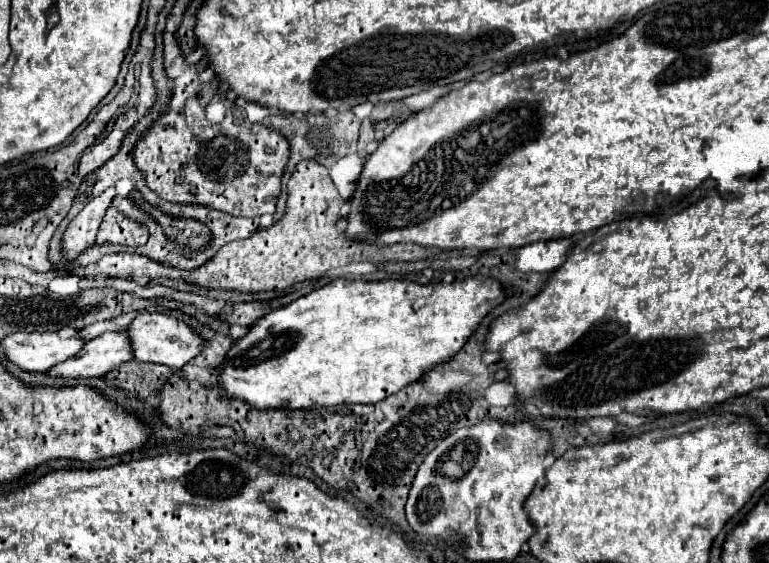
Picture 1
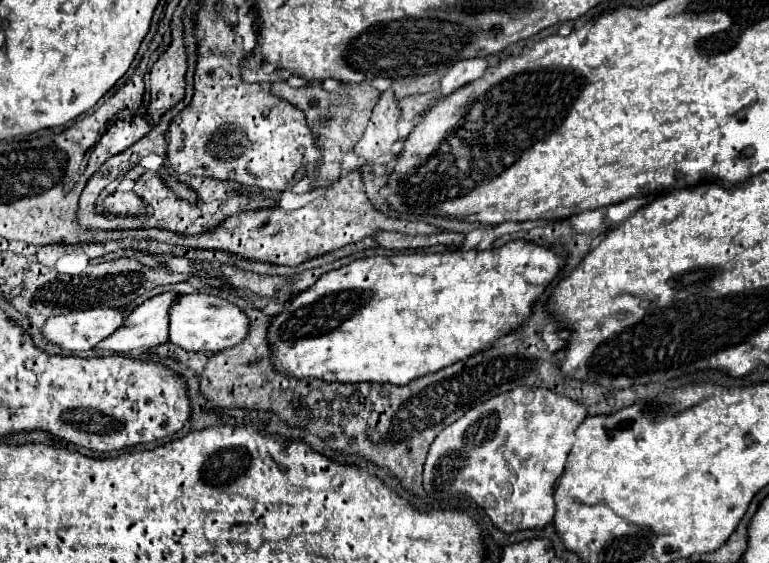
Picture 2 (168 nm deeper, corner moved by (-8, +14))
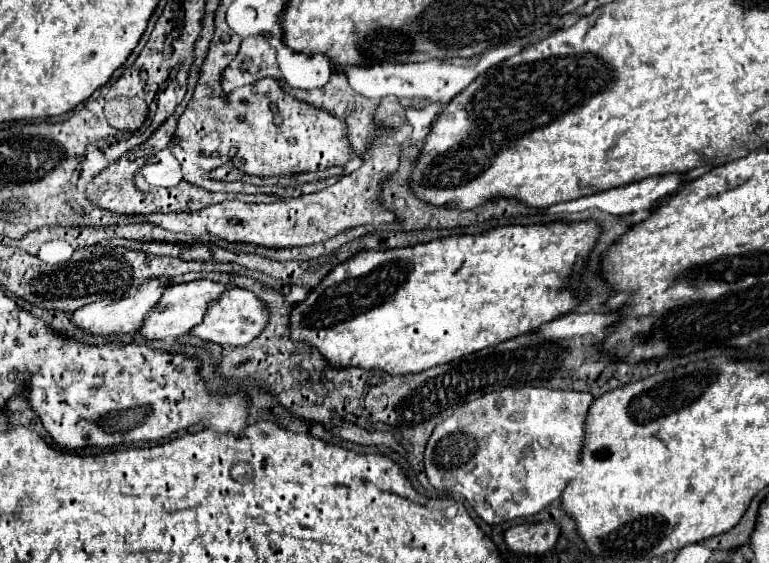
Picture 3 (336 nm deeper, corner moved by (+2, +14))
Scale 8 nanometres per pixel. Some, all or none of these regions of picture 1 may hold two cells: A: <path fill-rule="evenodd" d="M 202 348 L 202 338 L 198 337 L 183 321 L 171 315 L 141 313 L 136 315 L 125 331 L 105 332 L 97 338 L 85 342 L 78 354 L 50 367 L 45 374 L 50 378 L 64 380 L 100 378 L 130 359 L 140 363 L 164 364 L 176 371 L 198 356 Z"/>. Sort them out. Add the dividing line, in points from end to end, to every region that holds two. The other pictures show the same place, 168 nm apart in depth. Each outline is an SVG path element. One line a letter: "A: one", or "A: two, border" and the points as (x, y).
A: two, border (125, 330), (126, 337), (129, 340), (131, 358)

